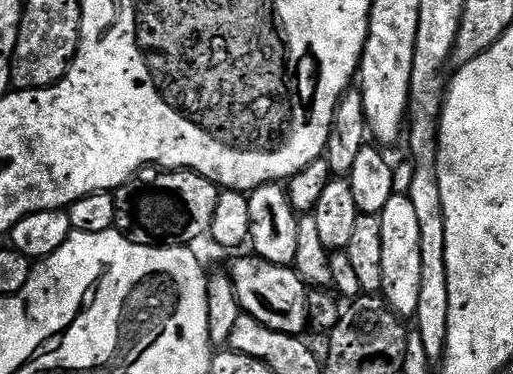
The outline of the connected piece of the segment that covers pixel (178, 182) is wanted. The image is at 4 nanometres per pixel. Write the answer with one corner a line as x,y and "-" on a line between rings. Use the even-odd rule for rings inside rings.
150,171
135,176
113,190
116,199
114,228
141,245
165,247
171,243
194,243
190,241
209,234
219,192
215,182
189,171

